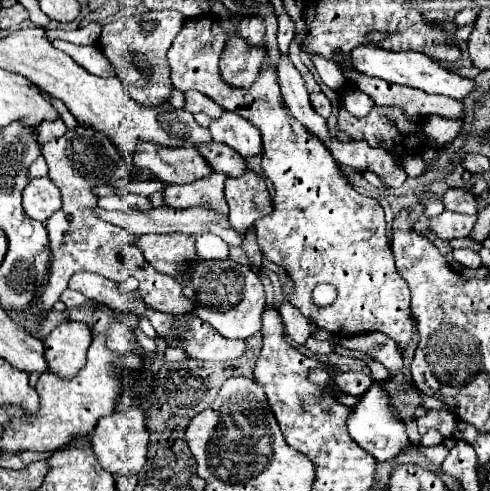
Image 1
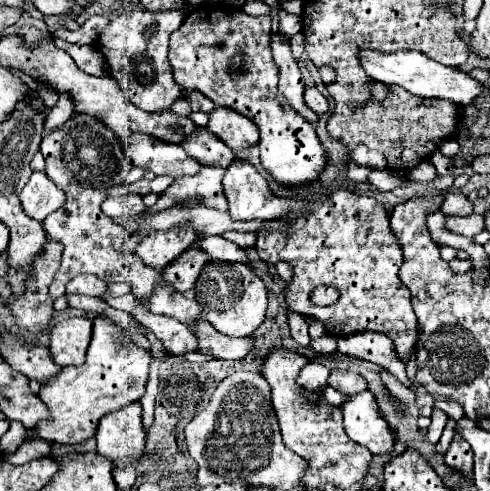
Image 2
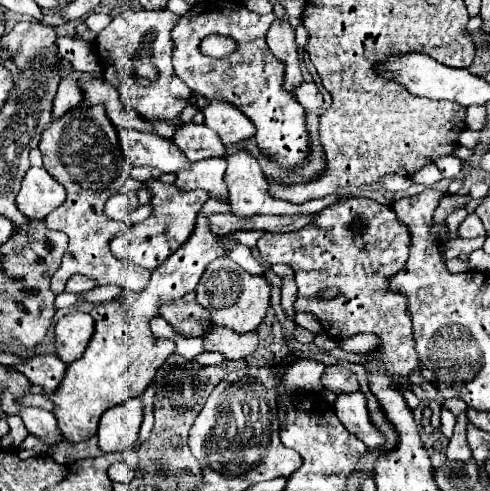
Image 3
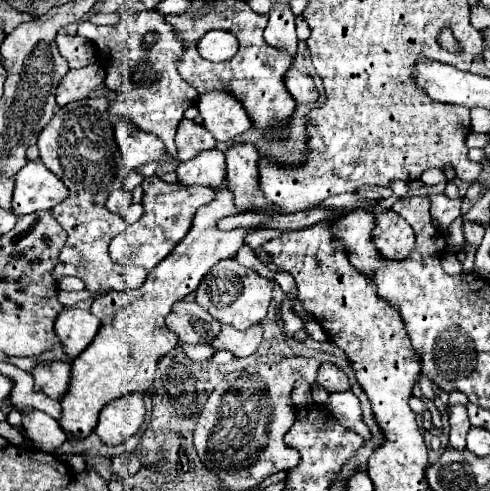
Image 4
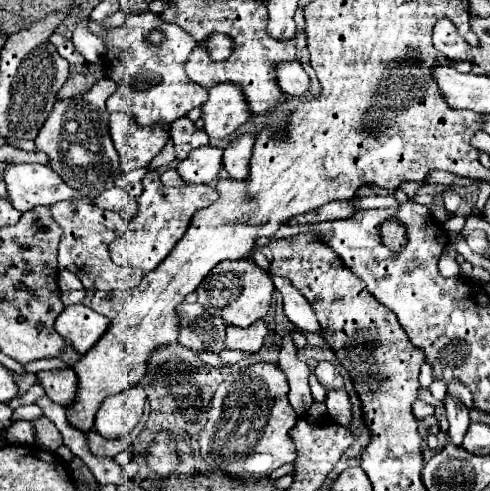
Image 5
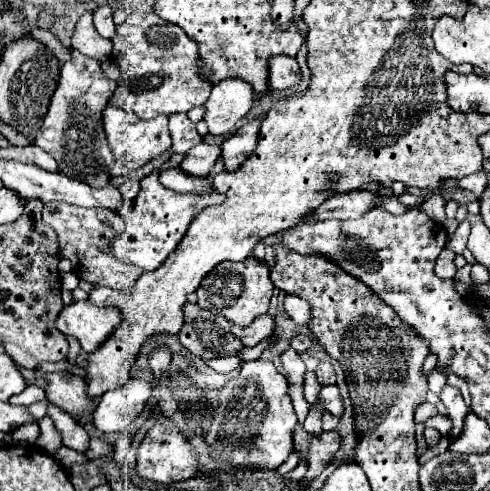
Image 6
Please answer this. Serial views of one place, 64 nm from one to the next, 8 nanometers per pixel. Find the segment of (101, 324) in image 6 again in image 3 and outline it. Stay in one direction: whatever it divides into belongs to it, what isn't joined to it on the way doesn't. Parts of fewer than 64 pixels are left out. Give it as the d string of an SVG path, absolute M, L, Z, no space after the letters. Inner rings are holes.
M72 312L66 314L56 322L56 356L70 364L82 358L92 334L94 334L94 318L86 312Z

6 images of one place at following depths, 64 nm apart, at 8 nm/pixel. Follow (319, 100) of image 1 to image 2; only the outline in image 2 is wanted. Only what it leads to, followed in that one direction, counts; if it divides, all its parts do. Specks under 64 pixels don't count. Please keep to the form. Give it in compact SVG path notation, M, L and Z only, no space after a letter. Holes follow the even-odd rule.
M306 88L304 100L316 114L328 114L328 100L320 94L318 88Z

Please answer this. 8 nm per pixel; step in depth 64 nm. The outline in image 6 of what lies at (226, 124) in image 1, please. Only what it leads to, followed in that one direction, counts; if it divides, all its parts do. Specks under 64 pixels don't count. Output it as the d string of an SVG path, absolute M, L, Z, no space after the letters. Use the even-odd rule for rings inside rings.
M222 80L212 86L212 94L204 104L204 122L212 136L222 136L234 130L236 122L248 114L254 102L254 92L244 80Z

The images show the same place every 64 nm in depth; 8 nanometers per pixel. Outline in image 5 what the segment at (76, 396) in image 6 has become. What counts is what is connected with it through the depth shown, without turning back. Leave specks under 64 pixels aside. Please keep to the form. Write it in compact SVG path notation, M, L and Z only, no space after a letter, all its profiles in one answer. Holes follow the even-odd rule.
M72 368L46 370L46 372L38 372L36 376L50 400L54 400L56 404L62 404L62 406L72 404L72 400L76 396L76 388L78 388L78 378Z

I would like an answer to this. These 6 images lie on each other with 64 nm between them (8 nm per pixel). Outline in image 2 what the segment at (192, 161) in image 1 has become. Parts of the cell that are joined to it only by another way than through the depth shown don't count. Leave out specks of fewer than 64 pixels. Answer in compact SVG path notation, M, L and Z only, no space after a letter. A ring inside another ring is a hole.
M132 134L130 144L124 151L133 166L150 170L154 174L166 174L172 178L194 176L200 172L202 164L188 156L188 152L178 144L162 144L160 140L144 134Z

